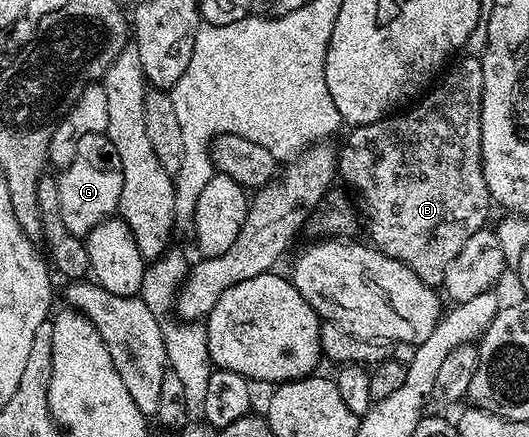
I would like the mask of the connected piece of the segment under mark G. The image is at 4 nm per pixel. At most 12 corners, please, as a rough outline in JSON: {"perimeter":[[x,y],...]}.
{"perimeter":[[83,134],[57,185],[70,237],[118,211],[123,162]]}

